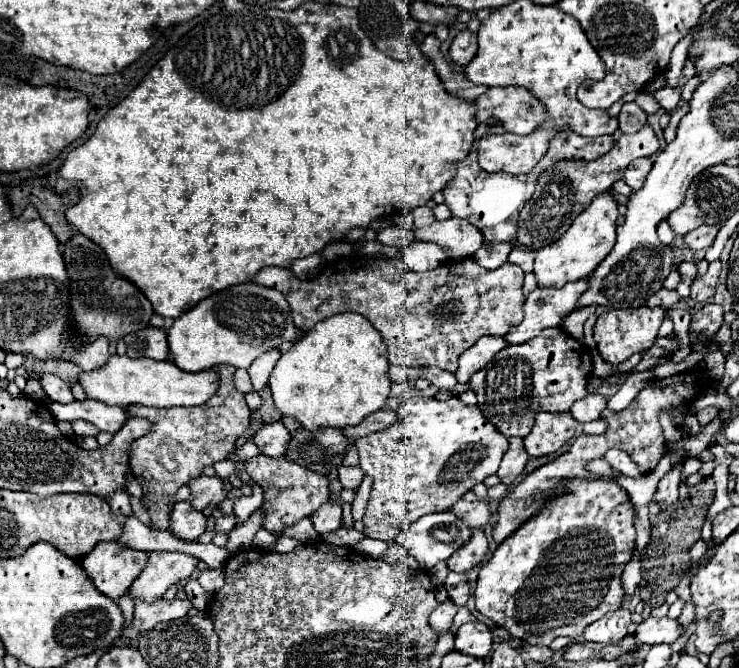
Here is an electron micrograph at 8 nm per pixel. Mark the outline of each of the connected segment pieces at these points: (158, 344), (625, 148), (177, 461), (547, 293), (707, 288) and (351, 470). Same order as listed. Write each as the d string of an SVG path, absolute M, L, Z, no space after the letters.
M144 327L136 333L128 333L124 339L128 357L150 357L156 361L164 361L168 357L168 335L166 329Z
M646 123L638 133L622 135L616 141L616 145L598 159L592 159L592 161L560 159L560 161L556 161L552 169L546 169L544 173L540 173L540 177L536 181L536 191L520 213L520 219L518 219L520 229L518 229L516 243L538 249L540 245L544 245L548 241L556 241L568 229L568 225L576 219L576 215L580 215L598 193L608 191L614 181L624 177L624 169L634 159L652 157L658 151L658 147L660 147L658 137L656 137L652 125Z
M216 365L212 371L220 377L220 387L216 393L200 407L170 407L170 409L154 409L128 405L128 415L142 417L152 423L150 433L132 441L130 447L130 469L138 477L140 487L144 489L142 503L150 515L152 529L168 531L170 513L174 497L178 489L188 483L192 477L200 477L204 467L214 465L216 461L226 459L234 451L236 439L248 429L252 411L244 401L244 393L234 387L234 371L232 365Z
M588 279L566 283L560 289L536 287L526 297L524 321L516 325L516 329L508 331L504 339L510 345L518 345L518 341L528 341L548 327L558 327L562 319L576 309L576 303L586 289Z
M712 261L710 267L708 267L708 273L692 283L690 297L694 301L706 301L706 299L710 299L714 295L714 289L716 289L718 275L720 275L720 261Z
M340 467L338 469L338 479L340 479L344 489L356 491L362 483L362 477L364 477L364 473L360 467Z

